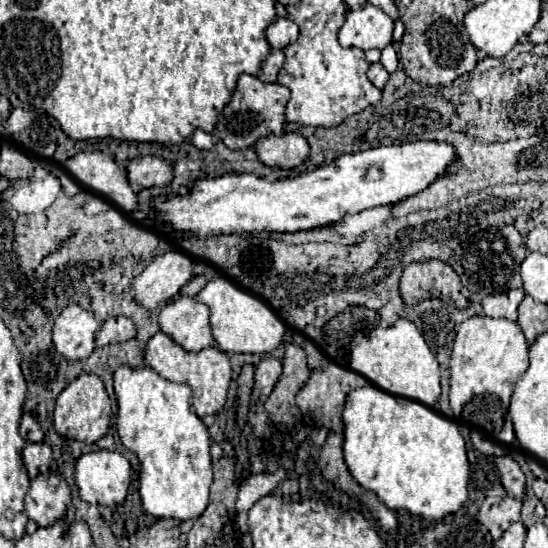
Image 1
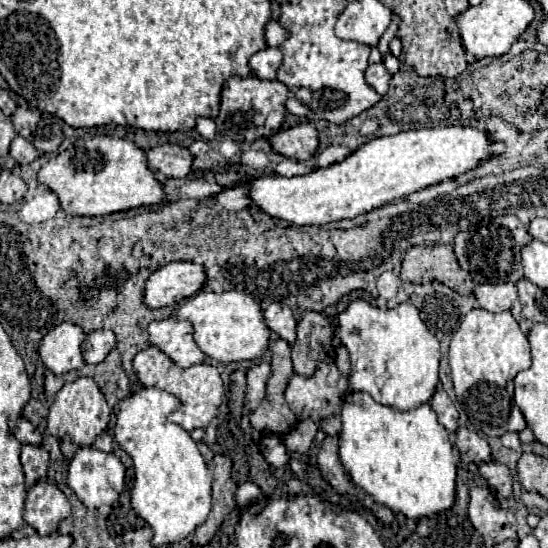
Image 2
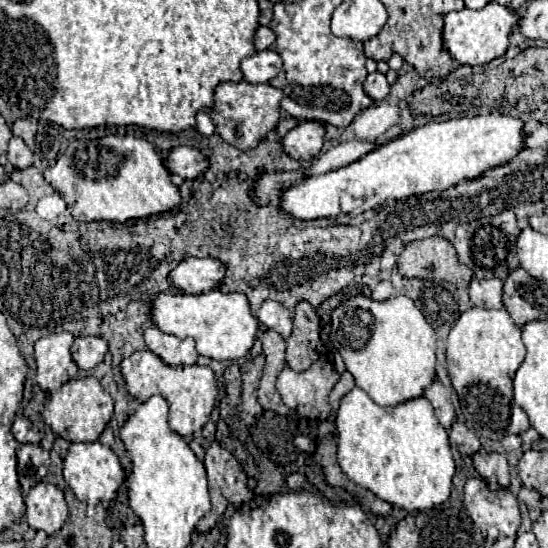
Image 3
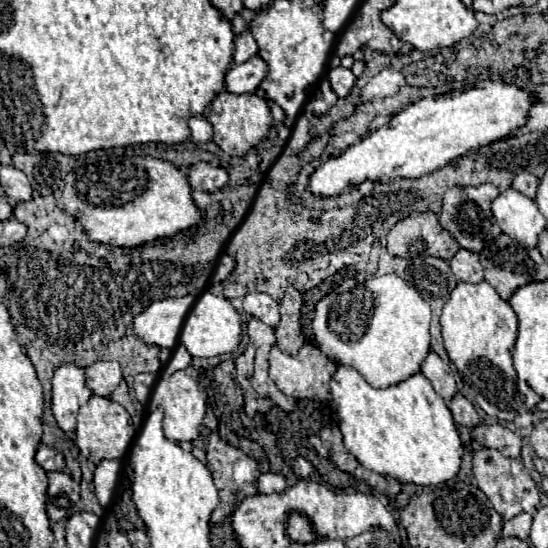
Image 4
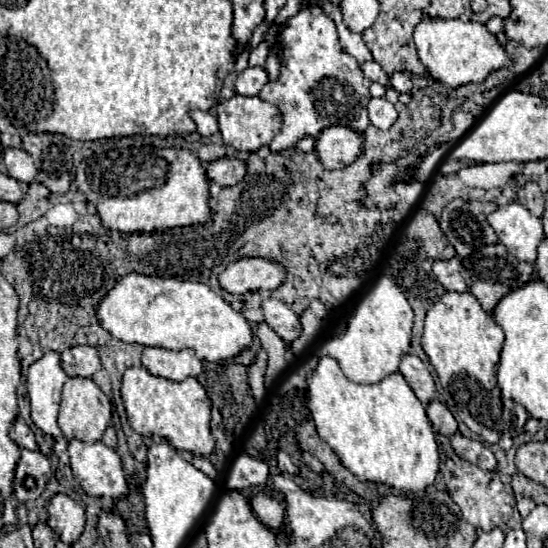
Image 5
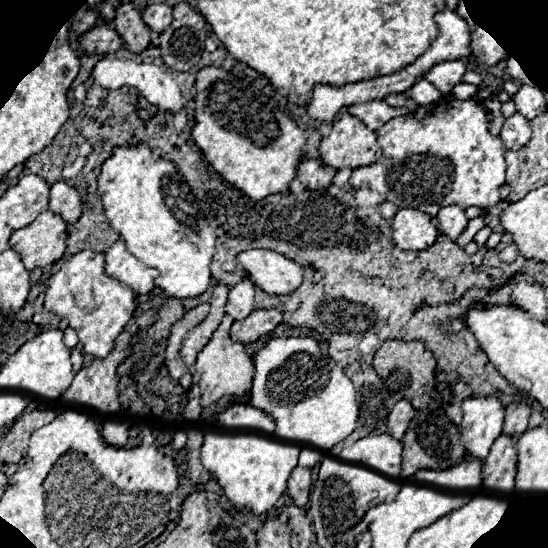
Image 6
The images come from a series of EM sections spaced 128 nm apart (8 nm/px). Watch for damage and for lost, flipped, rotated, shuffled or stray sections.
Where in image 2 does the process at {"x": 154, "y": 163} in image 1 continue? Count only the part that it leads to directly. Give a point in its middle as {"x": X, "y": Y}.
{"x": 169, "y": 160}

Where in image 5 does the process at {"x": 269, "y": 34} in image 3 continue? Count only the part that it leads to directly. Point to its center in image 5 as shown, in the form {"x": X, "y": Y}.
{"x": 259, "y": 55}

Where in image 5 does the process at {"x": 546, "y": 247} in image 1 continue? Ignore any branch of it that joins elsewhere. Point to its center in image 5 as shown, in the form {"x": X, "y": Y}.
{"x": 532, "y": 197}

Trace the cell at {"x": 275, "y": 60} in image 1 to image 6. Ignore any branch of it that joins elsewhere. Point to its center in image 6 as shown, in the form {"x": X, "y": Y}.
{"x": 373, "y": 116}

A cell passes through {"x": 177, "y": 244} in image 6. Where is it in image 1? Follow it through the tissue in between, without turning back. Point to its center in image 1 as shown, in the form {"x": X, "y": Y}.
{"x": 244, "y": 318}

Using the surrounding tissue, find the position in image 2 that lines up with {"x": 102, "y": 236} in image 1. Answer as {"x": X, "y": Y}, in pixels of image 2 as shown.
{"x": 95, "y": 249}

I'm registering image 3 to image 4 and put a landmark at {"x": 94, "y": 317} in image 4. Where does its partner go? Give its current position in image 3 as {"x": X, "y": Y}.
{"x": 79, "y": 294}

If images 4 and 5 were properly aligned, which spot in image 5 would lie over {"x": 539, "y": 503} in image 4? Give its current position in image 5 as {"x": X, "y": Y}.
{"x": 516, "y": 525}

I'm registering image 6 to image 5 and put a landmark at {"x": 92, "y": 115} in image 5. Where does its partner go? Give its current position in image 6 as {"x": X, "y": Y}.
{"x": 249, "y": 30}

